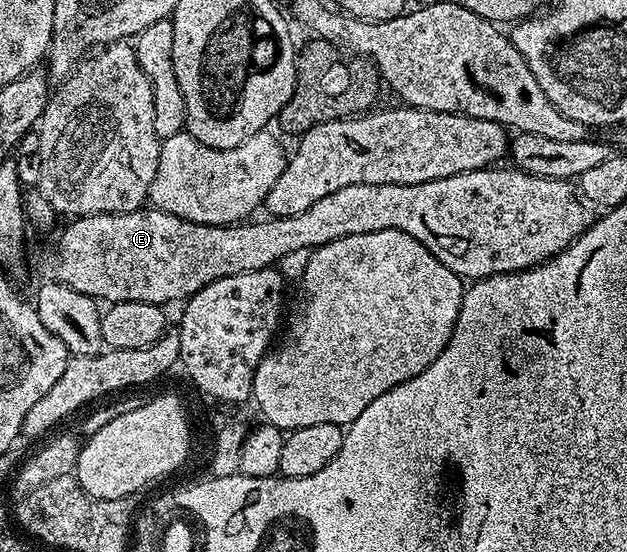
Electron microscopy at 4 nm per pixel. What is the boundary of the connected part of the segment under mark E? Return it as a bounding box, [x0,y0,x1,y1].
[41,167,591,306]

